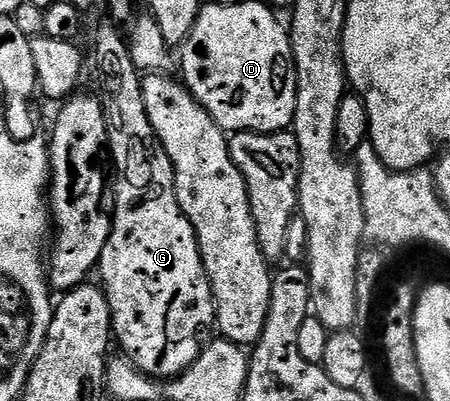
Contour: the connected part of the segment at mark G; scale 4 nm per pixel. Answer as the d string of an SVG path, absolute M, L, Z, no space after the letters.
M107 18L100 24L100 29L96 32L96 68L100 71L100 76L104 79L104 93L99 93L98 99L104 105L104 117L108 127L108 146L110 160L116 163L116 208L112 212L112 233L106 242L106 250L102 250L102 258L98 265L98 276L100 272L99 283L104 289L110 314L112 315L112 330L115 343L120 343L119 351L131 360L132 365L140 372L145 372L161 382L172 379L173 376L181 376L183 372L198 358L202 347L200 340L200 331L209 323L210 325L216 319L216 304L212 301L212 283L208 281L208 275L204 269L204 263L200 257L200 244L196 241L196 231L194 226L186 218L182 206L176 197L176 175L174 166L162 146L162 142L156 136L154 126L150 126L150 114L146 114L146 102L142 98L142 86L144 81L140 69L134 66L134 58L130 58L128 49L128 40L119 32L117 21Z

